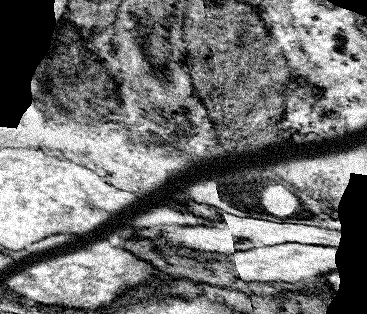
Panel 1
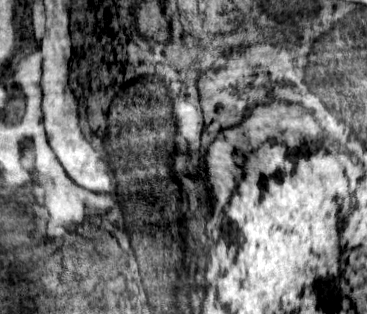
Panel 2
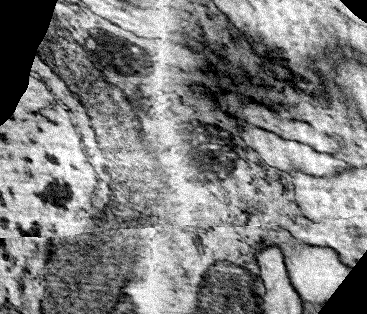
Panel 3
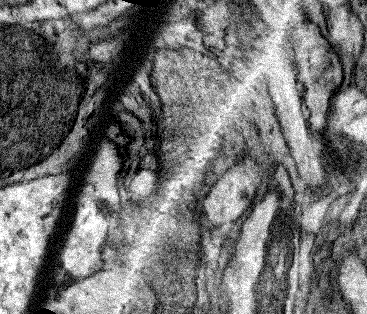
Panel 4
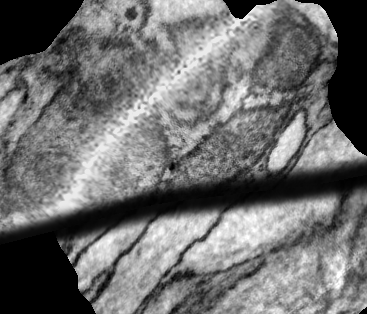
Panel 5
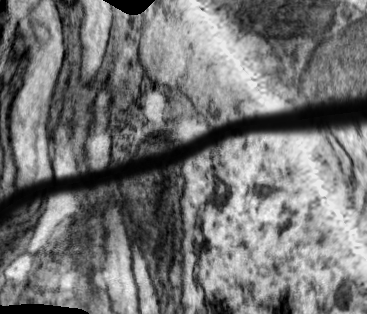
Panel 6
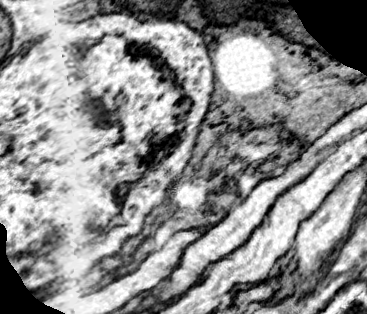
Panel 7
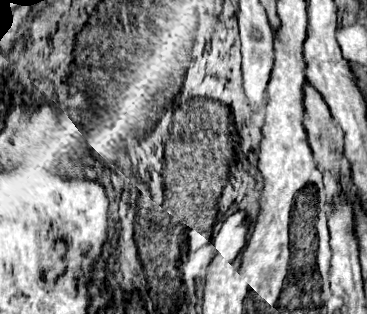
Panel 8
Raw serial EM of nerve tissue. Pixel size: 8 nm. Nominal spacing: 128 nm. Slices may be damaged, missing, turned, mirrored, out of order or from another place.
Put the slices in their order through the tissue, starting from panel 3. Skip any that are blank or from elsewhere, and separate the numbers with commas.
3, 1, 5, 8, 4, 2, 6, 7

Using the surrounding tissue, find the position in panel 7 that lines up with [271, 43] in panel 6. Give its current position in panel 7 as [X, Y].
[211, 17]

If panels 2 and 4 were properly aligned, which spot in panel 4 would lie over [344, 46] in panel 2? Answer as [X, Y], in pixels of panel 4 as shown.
[61, 63]

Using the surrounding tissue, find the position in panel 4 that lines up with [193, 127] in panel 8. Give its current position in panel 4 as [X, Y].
[174, 84]

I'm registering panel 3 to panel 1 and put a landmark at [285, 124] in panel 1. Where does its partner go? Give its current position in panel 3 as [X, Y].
[96, 187]

